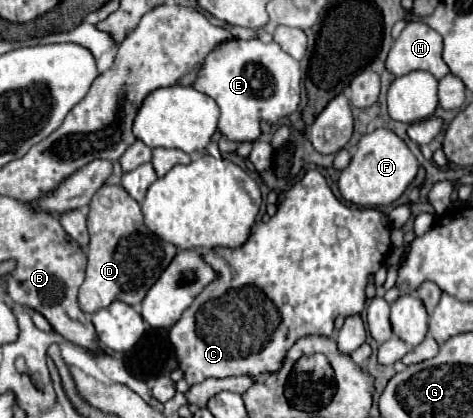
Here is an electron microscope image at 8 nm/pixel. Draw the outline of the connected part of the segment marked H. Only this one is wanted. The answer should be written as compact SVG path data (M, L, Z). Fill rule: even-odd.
M411 21L393 43L385 65L397 77L423 69L437 79L443 79L449 73L449 67L441 59L441 49L441 35L437 31L423 21Z

